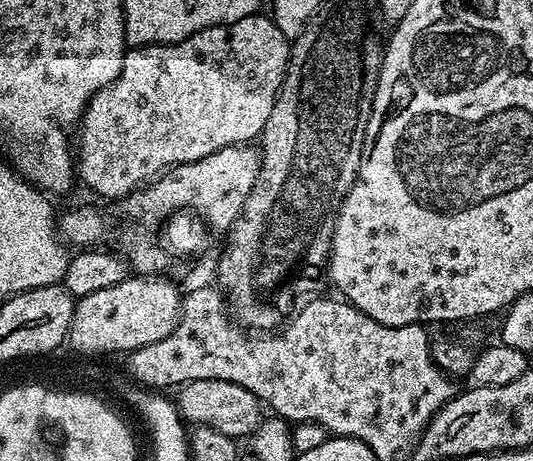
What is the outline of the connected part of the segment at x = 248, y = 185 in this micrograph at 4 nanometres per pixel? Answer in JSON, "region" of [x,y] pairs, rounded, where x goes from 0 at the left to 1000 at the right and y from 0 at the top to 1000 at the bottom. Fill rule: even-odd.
{"region":[[[465,310],[433,315],[430,323],[411,323],[402,328],[402,336],[386,336],[386,345],[326,358],[291,393],[257,410],[253,419],[242,419],[229,436],[235,466],[255,479],[242,492],[229,538],[242,586],[255,597],[308,597],[317,590],[319,551],[306,529],[296,527],[295,508],[291,514],[285,503],[291,497],[295,503],[326,462],[351,458],[377,473],[398,501],[433,497],[454,449],[462,449],[462,432],[469,432],[469,414],[477,406],[477,388],[484,388],[486,369],[486,321]]]}

